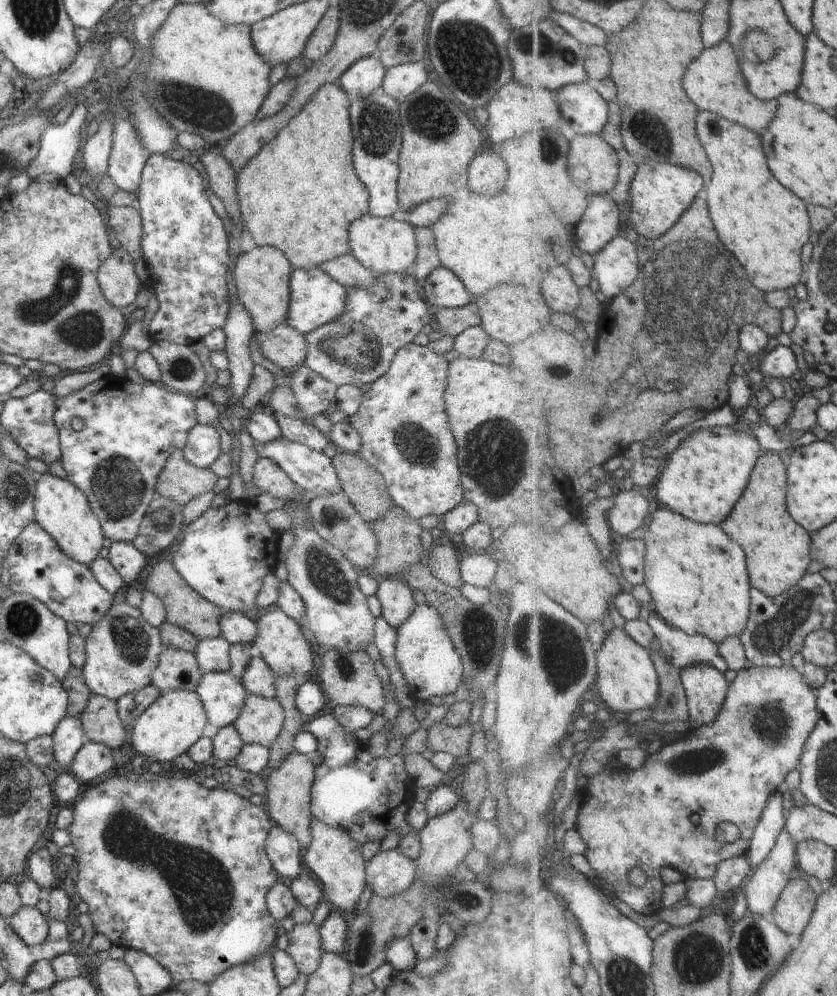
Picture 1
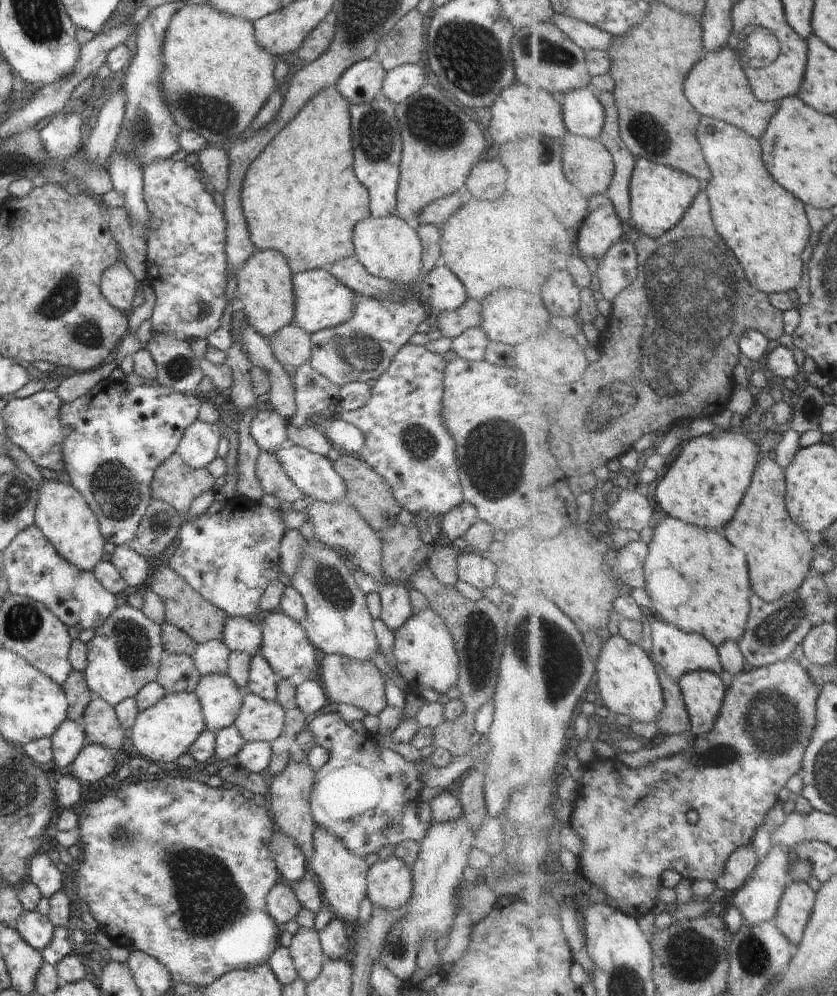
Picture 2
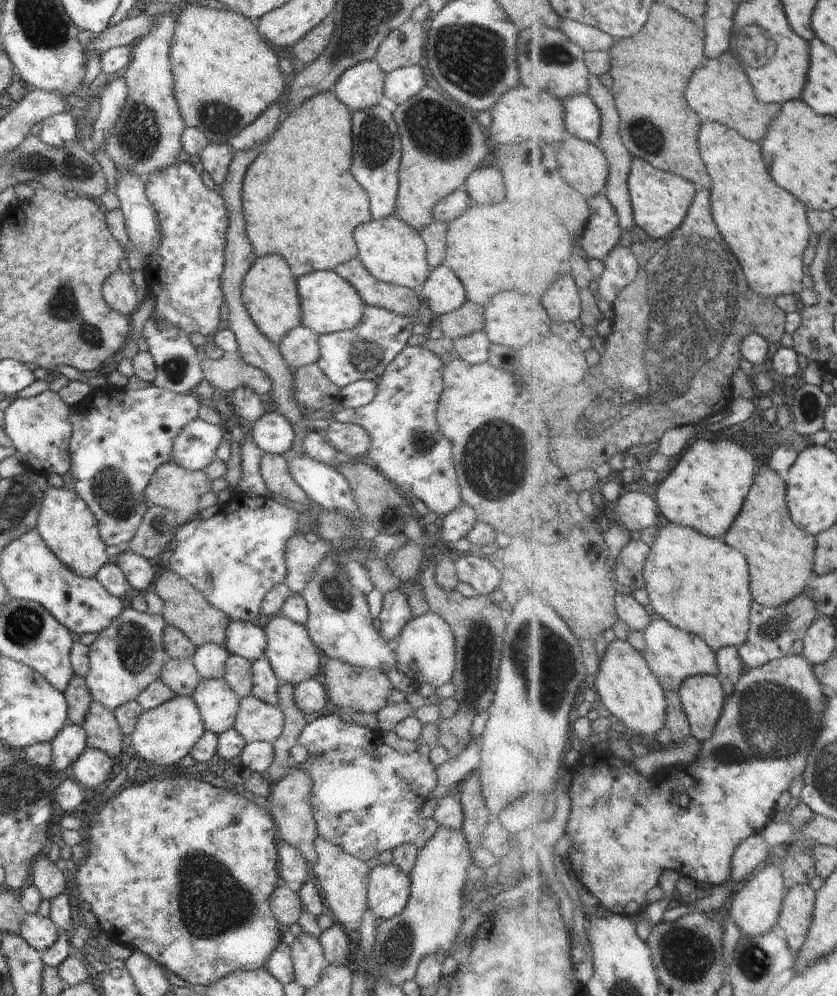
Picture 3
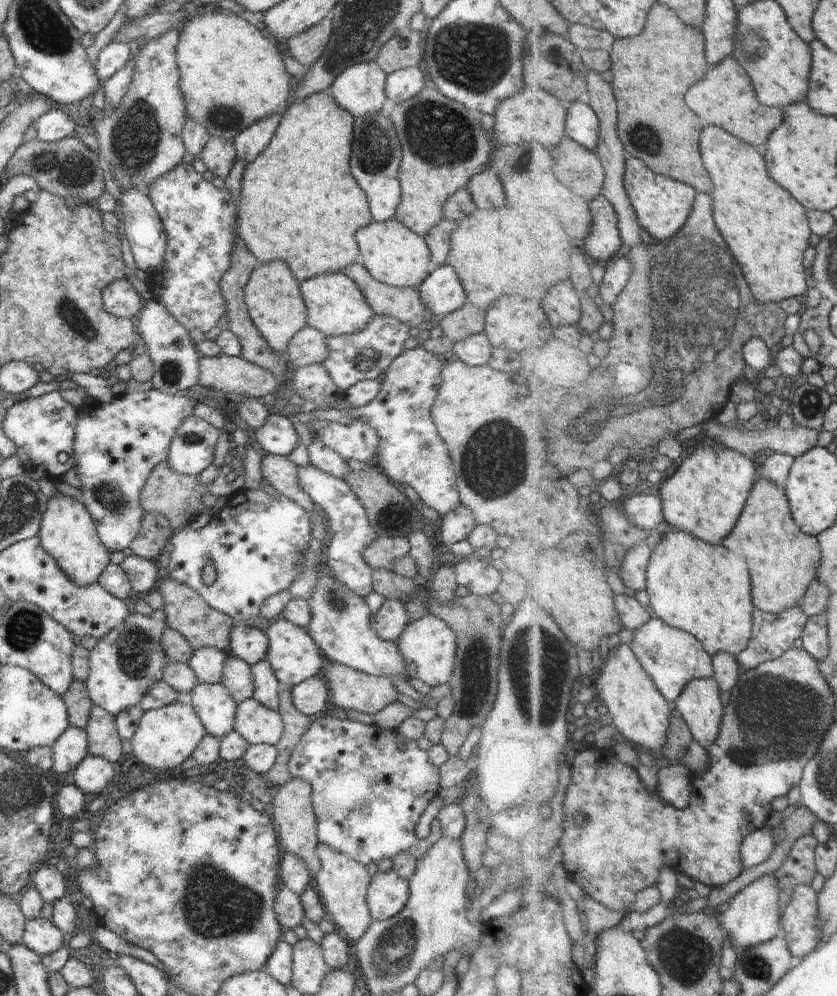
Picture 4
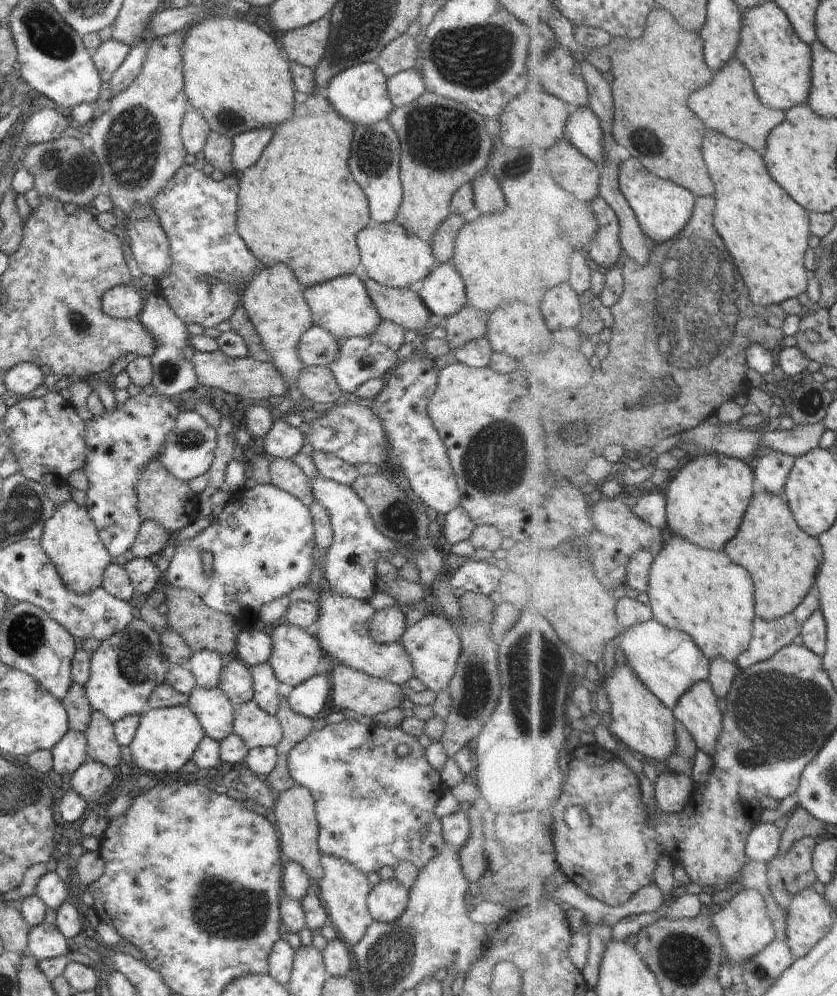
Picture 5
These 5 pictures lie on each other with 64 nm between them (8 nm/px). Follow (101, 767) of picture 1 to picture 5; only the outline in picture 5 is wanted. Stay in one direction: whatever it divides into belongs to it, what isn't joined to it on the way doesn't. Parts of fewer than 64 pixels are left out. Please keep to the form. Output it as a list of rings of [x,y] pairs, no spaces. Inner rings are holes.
[[[88,759],[71,774],[71,778],[71,788],[80,794],[80,798],[97,804],[114,782],[114,773],[108,766]]]

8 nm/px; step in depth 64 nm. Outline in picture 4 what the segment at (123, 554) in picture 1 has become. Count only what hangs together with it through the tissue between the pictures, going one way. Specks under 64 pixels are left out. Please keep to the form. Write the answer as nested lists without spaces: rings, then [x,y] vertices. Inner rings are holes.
[[[126,552],[124,560],[119,564],[130,581],[134,592],[150,593],[158,582],[158,563]]]

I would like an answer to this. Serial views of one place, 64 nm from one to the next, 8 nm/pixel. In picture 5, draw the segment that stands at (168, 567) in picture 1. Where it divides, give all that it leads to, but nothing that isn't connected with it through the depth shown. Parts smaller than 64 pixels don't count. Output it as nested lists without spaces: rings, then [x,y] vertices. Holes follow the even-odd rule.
[[[170,584],[166,587],[167,590],[164,594],[166,594],[168,612],[165,615],[168,620],[168,628],[182,636],[193,652],[212,650],[225,659],[234,657],[236,636],[241,632],[240,624],[236,623],[229,614],[212,610],[195,592],[186,588],[176,588]]]

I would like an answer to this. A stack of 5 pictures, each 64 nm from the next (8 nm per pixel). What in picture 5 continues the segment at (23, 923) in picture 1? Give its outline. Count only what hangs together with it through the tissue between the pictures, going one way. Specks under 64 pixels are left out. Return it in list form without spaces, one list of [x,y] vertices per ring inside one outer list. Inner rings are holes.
[[[53,924],[32,926],[27,936],[28,953],[38,961],[65,956],[70,952],[66,937]]]

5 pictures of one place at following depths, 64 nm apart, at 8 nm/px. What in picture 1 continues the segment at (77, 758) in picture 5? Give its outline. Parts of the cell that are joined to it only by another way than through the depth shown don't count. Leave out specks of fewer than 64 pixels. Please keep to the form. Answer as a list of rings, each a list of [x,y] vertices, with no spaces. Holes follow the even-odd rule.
[[[68,716],[60,720],[51,736],[55,760],[60,766],[70,764],[82,745],[88,742],[80,720]]]

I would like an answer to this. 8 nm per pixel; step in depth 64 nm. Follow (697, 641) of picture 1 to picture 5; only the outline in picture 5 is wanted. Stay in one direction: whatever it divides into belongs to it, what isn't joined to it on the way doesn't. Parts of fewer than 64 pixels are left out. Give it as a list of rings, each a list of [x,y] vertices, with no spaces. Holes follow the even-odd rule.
[[[656,618],[627,629],[620,647],[634,672],[638,672],[644,684],[648,684],[648,688],[652,688],[652,692],[656,692],[656,696],[660,696],[660,700],[672,710],[698,682],[710,680],[712,676],[711,660],[696,640],[687,632],[670,628]]]

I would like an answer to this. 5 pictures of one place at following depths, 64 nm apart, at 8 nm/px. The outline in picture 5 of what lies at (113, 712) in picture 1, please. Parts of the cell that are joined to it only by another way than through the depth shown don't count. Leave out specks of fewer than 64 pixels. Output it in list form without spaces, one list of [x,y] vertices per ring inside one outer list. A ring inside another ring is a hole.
[[[92,711],[92,716],[85,732],[88,759],[96,760],[108,768],[120,764],[120,744],[116,742],[114,726],[102,712]]]

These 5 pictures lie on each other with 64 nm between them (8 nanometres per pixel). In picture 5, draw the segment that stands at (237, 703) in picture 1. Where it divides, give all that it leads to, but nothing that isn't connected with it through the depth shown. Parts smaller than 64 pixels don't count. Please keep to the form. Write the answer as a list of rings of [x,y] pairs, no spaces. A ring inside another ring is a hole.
[[[196,686],[189,694],[187,707],[198,718],[205,736],[212,740],[220,742],[233,733],[234,705],[219,686]]]

